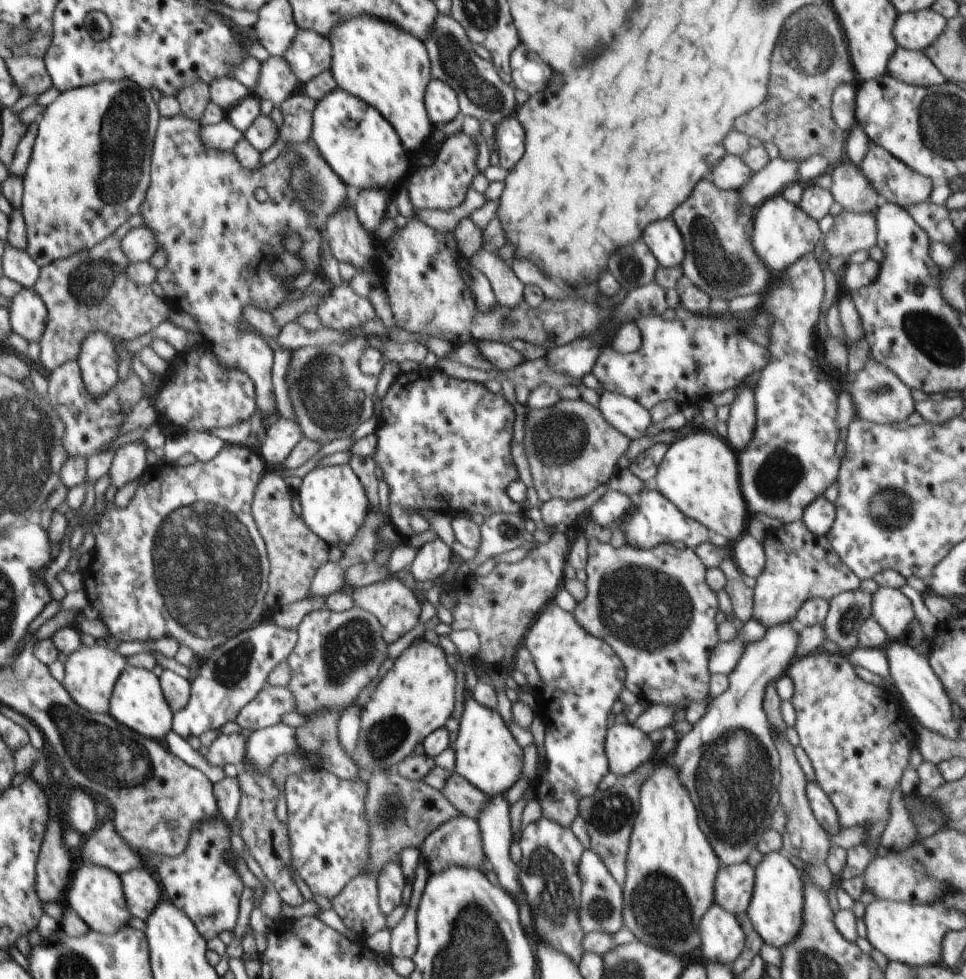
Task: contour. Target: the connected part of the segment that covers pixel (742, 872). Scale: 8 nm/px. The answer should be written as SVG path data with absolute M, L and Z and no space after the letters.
M720 866L714 880L714 903L732 914L745 914L754 890L754 866Z

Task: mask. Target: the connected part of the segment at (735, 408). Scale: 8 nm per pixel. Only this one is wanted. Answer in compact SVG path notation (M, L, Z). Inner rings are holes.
M742 388L730 406L730 417L726 422L727 438L729 445L737 453L741 453L746 450L755 433L757 414L755 413L754 391Z

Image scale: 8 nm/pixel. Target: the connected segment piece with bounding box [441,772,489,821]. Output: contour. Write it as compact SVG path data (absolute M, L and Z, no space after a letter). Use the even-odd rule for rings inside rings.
M456 772L448 778L441 792L454 808L474 821L482 812L482 806L486 806L486 800L489 798L482 790L467 782L466 778Z

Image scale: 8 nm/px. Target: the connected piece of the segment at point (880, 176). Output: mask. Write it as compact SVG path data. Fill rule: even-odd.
M870 140L869 151L859 167L877 190L881 200L904 208L911 204L928 201L934 188L931 178L907 167L901 160L892 156L884 147L877 145L872 140Z

